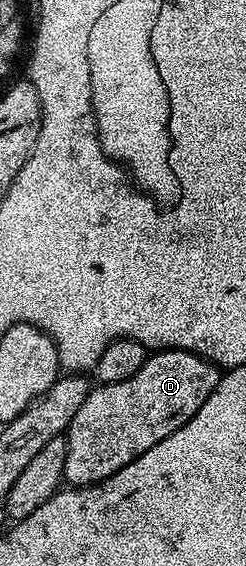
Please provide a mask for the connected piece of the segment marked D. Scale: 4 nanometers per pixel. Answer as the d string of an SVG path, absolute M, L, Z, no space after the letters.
M171 349L154 351L144 361L140 373L128 377L128 381L95 386L84 405L76 409L76 417L72 417L70 426L64 432L68 441L68 458L64 461L63 480L71 487L90 487L93 483L112 477L112 473L124 469L124 465L136 461L136 457L148 453L152 445L164 441L164 437L176 433L180 425L187 423L198 412L200 405L208 401L219 378L219 368L203 355Z

